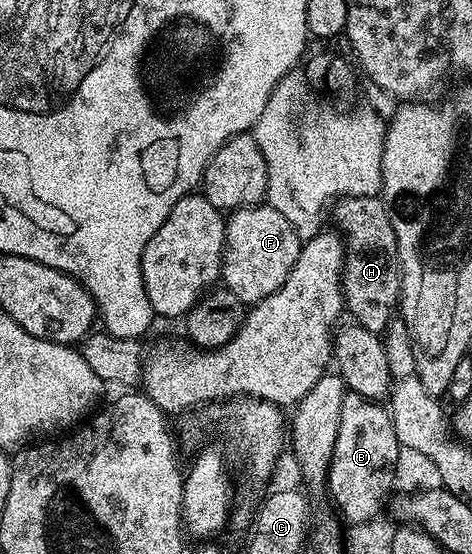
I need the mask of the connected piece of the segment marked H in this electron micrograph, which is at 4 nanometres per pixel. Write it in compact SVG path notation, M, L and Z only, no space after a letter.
M381 196L343 197L333 206L332 214L338 220L337 232L344 238L346 265L342 268L342 300L347 314L368 331L385 334L386 325L399 308L398 296L402 294L402 274L398 272L398 248L396 231L392 231L390 209Z

